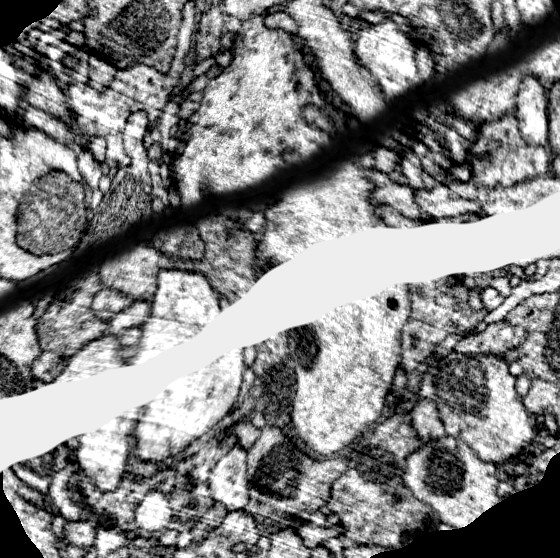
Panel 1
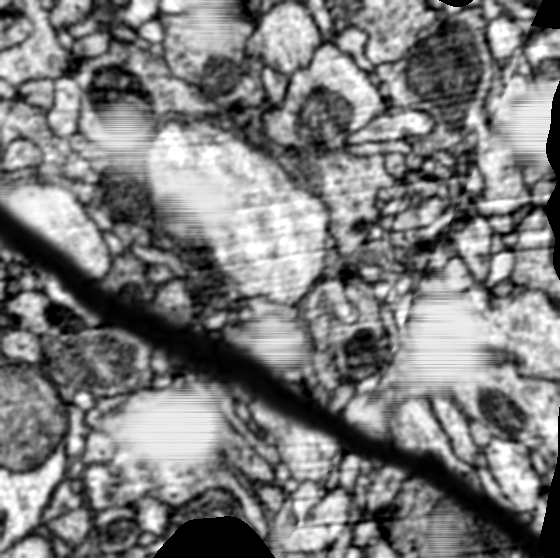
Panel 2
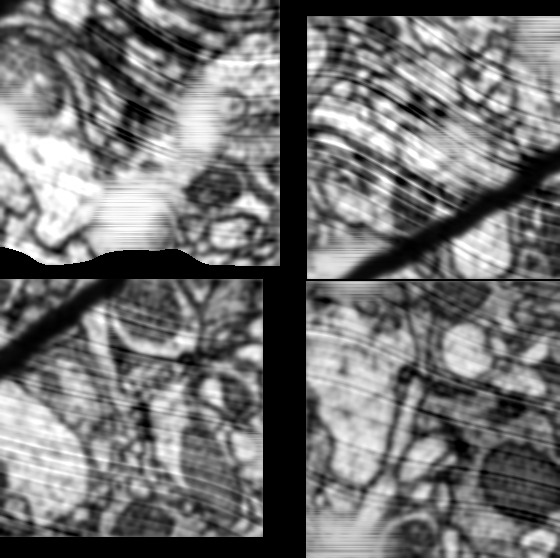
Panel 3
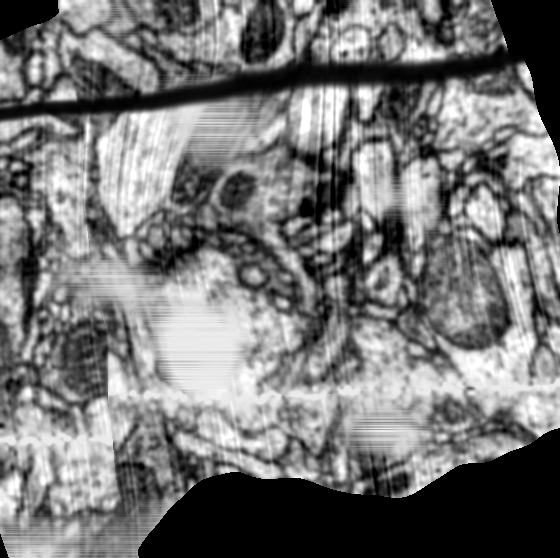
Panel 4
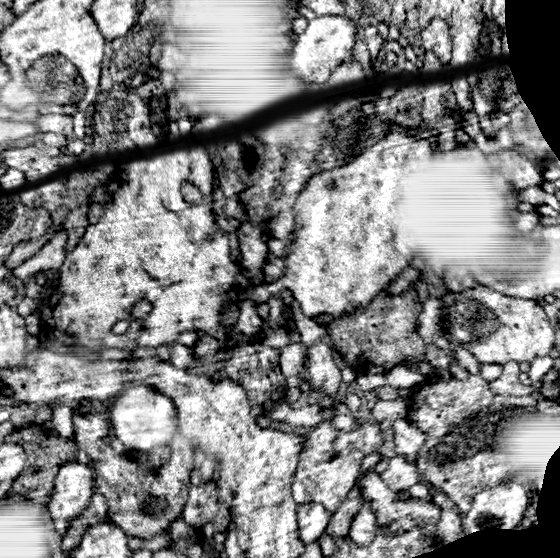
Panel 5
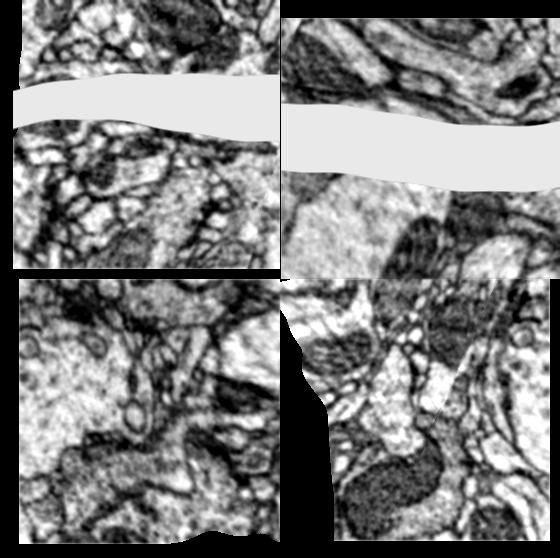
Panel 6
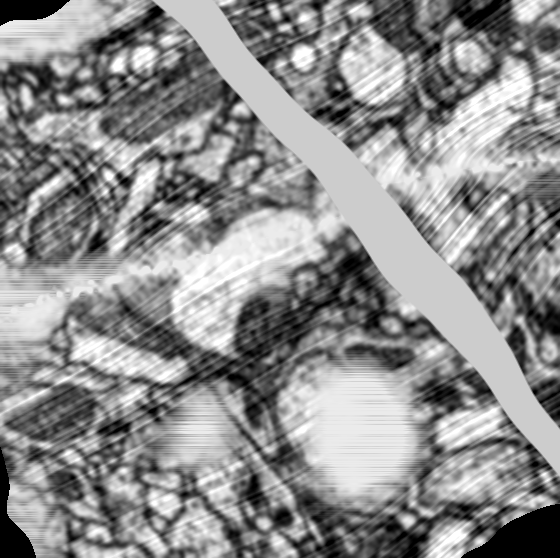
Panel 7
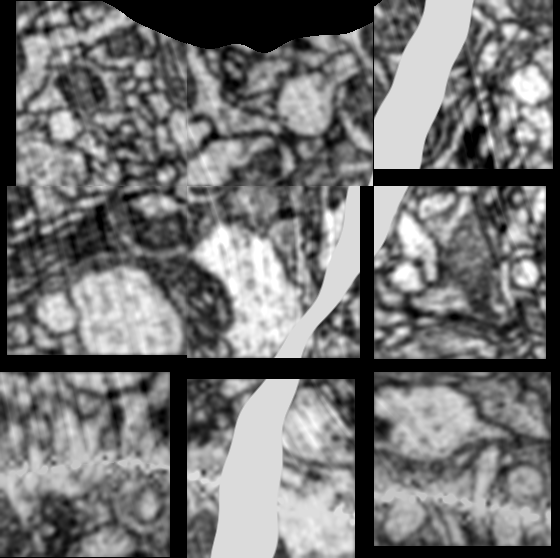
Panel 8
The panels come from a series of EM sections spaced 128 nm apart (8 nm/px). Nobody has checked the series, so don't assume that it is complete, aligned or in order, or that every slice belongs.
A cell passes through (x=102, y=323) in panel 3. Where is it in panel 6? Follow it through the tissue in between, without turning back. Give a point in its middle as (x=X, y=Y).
(x=269, y=29)

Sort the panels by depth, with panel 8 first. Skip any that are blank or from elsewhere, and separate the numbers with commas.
8, 7, 3, 6, 4, 2, 1, 5

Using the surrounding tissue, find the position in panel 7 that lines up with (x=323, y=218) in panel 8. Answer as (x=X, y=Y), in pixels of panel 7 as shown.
(x=162, y=239)

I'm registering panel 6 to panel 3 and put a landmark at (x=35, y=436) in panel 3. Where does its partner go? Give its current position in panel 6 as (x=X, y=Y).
(x=338, y=245)

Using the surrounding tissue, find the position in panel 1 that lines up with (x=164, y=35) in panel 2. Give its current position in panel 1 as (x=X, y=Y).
(x=340, y=523)

